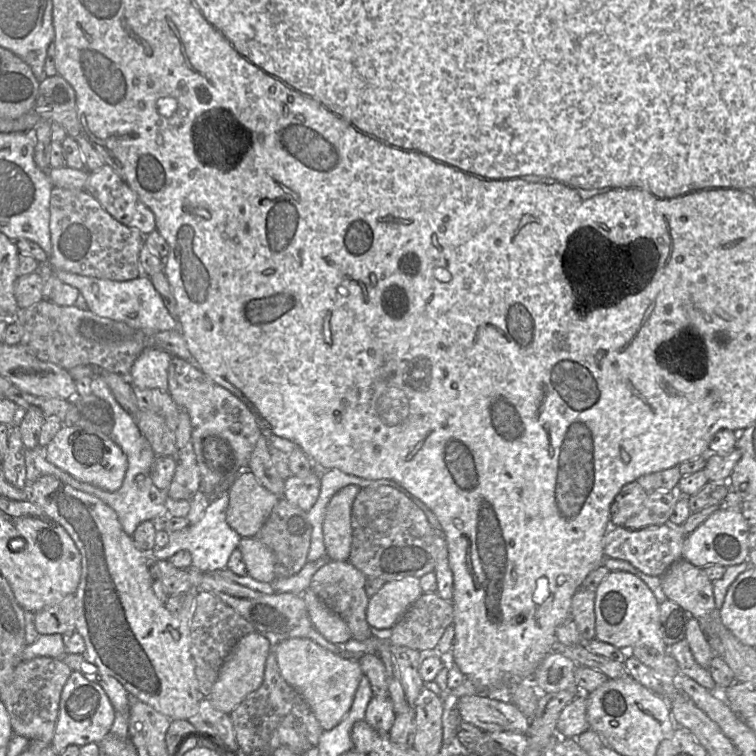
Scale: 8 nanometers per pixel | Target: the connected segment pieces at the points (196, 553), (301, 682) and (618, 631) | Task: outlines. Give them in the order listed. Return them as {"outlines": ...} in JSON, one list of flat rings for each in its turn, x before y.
{"outlines":[[[228,492,210,499,210,504,206,507,201,520,196,524,189,524,182,530,169,533,169,541,164,547,148,553,151,560,167,560,176,552,187,550,192,556,191,566,199,571,214,572,227,568,229,557,242,538,226,521,228,504]],[[292,638,274,647,284,680,303,698,324,731,337,726,349,712,363,676,358,661,344,659,306,638]],[[610,571,596,590,595,639,611,644,624,654,633,647,650,647,667,653,659,622,659,604,649,587,637,576]]]}

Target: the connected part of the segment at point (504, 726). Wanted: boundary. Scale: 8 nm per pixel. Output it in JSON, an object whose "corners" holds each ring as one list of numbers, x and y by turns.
{"corners":[[479,695,463,696,458,701,458,711,463,722,483,732,509,731,526,735,529,729,529,720,511,702]]}

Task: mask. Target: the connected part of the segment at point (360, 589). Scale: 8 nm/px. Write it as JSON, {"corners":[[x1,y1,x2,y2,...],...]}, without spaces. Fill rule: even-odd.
{"corners":[[329,561,312,577,311,589,333,612,348,625,352,638,364,641,372,637,371,627,367,623,366,611,370,598,365,591,367,577,347,561]]}

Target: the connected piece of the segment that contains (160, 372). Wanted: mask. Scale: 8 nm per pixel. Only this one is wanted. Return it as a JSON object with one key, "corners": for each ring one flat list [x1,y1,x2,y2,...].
{"corners":[[158,348,145,349,134,362,129,374,133,387,168,392,168,368,172,355]]}

